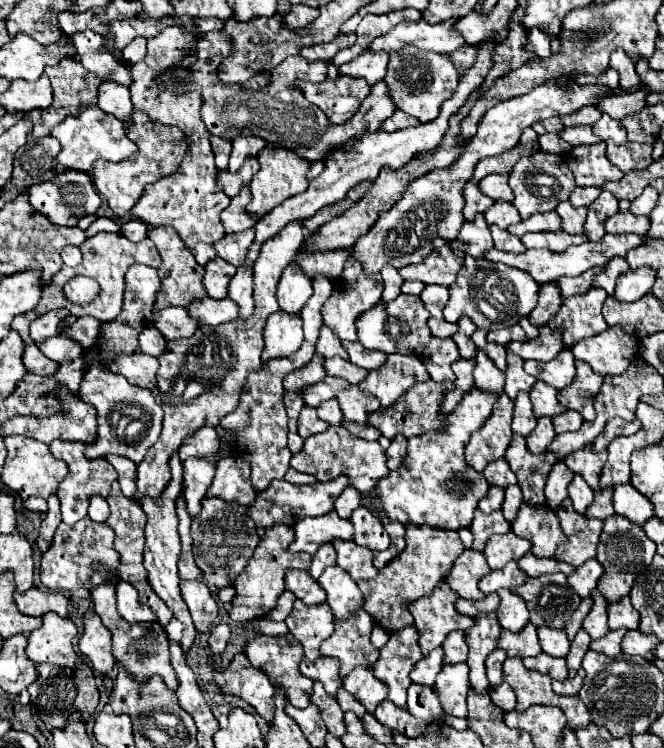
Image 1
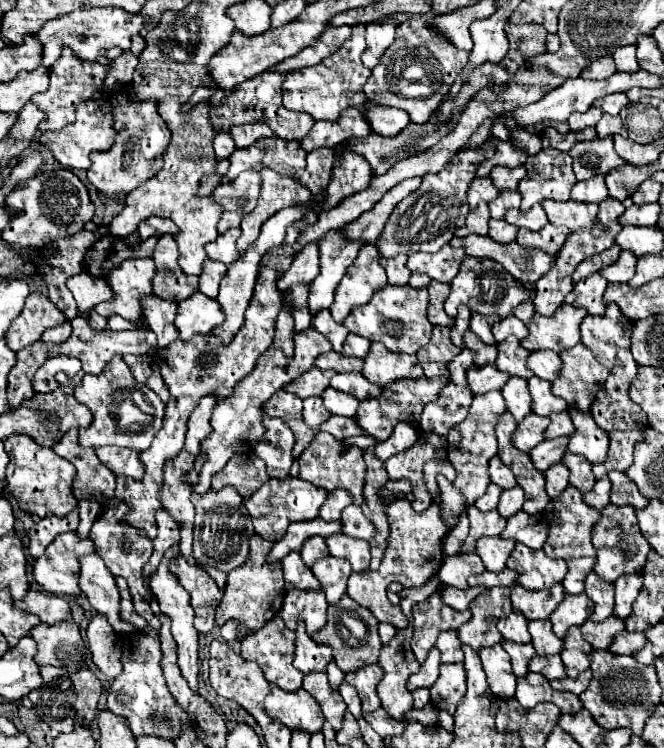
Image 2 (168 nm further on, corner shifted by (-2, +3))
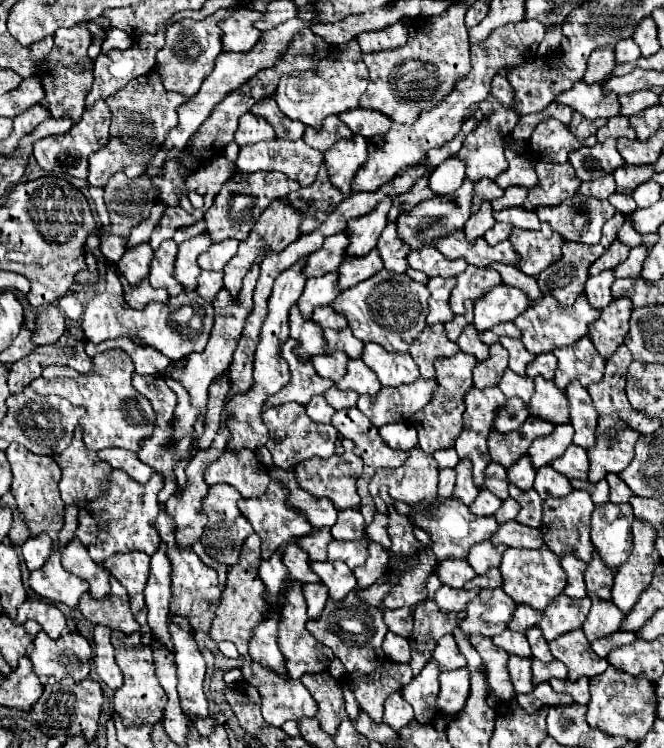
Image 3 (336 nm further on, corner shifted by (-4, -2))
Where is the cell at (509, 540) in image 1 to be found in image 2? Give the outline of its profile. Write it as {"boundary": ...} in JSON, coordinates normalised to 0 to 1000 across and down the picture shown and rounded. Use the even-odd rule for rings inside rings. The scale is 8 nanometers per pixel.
{"boundary":[[[724,718],[718,723],[715,739],[724,745],[733,763],[755,763],[761,761],[761,750],[773,737],[776,723],[761,723],[755,718]]]}

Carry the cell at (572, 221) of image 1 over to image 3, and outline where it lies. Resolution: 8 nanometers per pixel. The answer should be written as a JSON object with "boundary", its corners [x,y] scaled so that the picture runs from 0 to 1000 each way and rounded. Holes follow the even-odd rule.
{"boundary":[[[863,262],[842,275],[812,275],[806,283],[815,297],[824,297],[851,321],[878,326],[896,326],[905,318],[908,299],[926,286],[926,278],[914,267]],[[881,267],[881,270],[857,270]]]}

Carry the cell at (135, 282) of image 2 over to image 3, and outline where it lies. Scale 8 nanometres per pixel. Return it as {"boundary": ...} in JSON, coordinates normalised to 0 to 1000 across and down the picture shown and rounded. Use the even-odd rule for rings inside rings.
{"boundary":[[[218,324],[218,326],[209,326],[203,329],[200,334],[191,334],[185,340],[185,345],[176,350],[176,358],[179,364],[191,372],[194,382],[197,385],[206,385],[209,377],[215,372],[221,372],[224,366],[224,353],[227,353],[227,329]]]}

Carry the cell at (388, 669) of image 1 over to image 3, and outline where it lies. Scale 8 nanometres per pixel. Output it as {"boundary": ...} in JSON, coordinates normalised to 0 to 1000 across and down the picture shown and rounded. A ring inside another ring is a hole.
{"boundary":[[[604,925],[589,928],[589,930],[583,933],[583,939],[580,939],[577,965],[586,968],[595,979],[601,979],[619,960],[622,960],[622,949],[619,949],[619,944],[607,936]]]}

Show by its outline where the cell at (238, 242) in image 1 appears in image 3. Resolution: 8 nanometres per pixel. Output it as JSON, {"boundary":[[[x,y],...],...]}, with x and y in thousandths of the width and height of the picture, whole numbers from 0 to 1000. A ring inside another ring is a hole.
{"boundary":[[[342,321],[342,324],[321,326],[312,337],[300,342],[297,350],[306,361],[336,361],[336,356],[354,342],[357,329],[360,329],[360,321]]]}

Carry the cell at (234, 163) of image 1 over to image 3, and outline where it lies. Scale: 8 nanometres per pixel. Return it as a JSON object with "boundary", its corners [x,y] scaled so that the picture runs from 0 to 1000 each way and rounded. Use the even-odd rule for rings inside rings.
{"boundary":[[[381,152],[363,155],[360,171],[354,176],[354,190],[360,195],[384,193],[384,190],[393,190],[393,187],[411,187],[411,184],[414,184],[414,176],[396,158],[387,158]]]}

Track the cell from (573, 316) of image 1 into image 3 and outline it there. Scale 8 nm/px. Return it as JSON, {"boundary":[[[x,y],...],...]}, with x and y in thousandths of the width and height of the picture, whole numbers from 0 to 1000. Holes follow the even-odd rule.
{"boundary":[[[920,361],[908,364],[908,366],[899,366],[899,369],[890,369],[884,377],[881,377],[881,396],[887,401],[887,406],[896,412],[896,414],[908,414],[923,398],[920,398],[920,380],[923,380],[926,369]]]}

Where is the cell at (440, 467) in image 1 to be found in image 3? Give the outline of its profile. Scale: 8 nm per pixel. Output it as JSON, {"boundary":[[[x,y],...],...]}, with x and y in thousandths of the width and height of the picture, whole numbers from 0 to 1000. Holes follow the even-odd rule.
{"boundary":[[[748,457],[739,463],[736,479],[730,484],[718,484],[712,495],[712,516],[721,521],[748,516],[761,492],[764,492],[764,468],[758,468],[758,463]]]}

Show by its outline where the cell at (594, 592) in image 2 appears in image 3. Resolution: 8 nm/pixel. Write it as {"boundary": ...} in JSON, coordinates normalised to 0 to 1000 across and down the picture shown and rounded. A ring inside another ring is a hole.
{"boundary":[[[893,738],[893,749],[890,754],[884,754],[881,762],[881,781],[884,781],[884,791],[896,794],[908,802],[920,802],[920,783],[923,783],[923,762],[917,762],[905,746],[899,743],[899,738]]]}

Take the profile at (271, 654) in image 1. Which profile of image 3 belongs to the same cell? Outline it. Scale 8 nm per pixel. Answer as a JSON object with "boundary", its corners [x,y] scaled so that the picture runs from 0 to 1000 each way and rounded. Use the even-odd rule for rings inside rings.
{"boundary":[[[408,818],[387,840],[375,861],[375,880],[396,890],[405,890],[423,906],[435,906],[426,874],[417,861],[417,837],[420,837],[420,818]]]}

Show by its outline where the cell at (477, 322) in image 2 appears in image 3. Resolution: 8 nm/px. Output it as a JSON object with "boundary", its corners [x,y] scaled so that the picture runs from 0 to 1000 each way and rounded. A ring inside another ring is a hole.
{"boundary":[[[755,380],[715,404],[712,433],[718,444],[730,444],[752,430],[773,430],[794,412],[797,406],[785,388]]]}

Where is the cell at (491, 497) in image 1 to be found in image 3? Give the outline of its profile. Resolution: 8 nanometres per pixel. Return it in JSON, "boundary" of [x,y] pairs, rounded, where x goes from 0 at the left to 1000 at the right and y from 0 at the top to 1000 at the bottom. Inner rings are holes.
{"boundary":[[[724,655],[721,666],[715,666],[715,671],[709,674],[709,684],[715,690],[742,690],[755,676],[755,668],[745,666],[745,660],[739,660],[736,655]]]}

